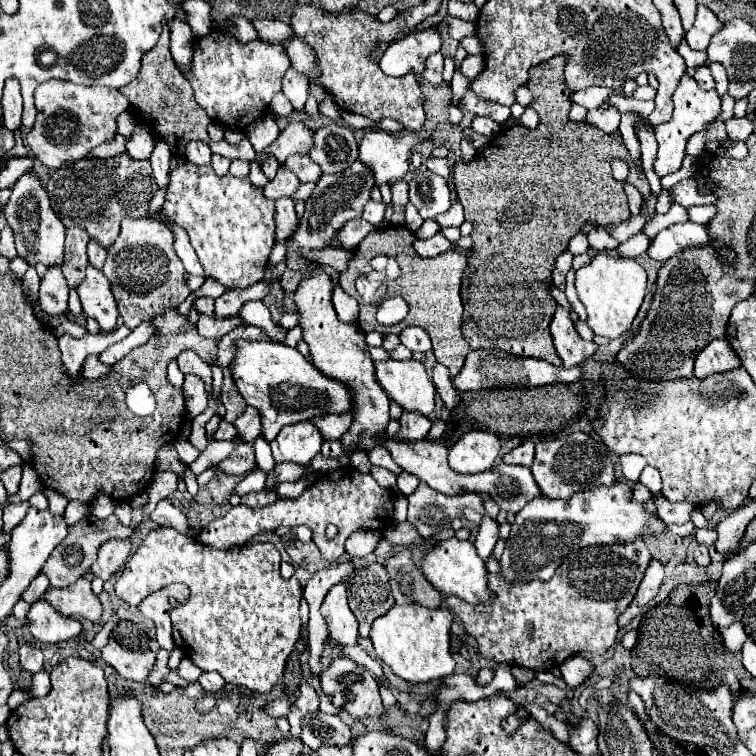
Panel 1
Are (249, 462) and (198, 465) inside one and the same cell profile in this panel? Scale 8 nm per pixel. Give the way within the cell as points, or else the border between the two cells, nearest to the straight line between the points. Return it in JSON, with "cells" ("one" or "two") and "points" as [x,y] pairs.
{"cells":"two","points":[[215,468],[232,453],[232,450],[235,450],[235,447],[244,443]]}

